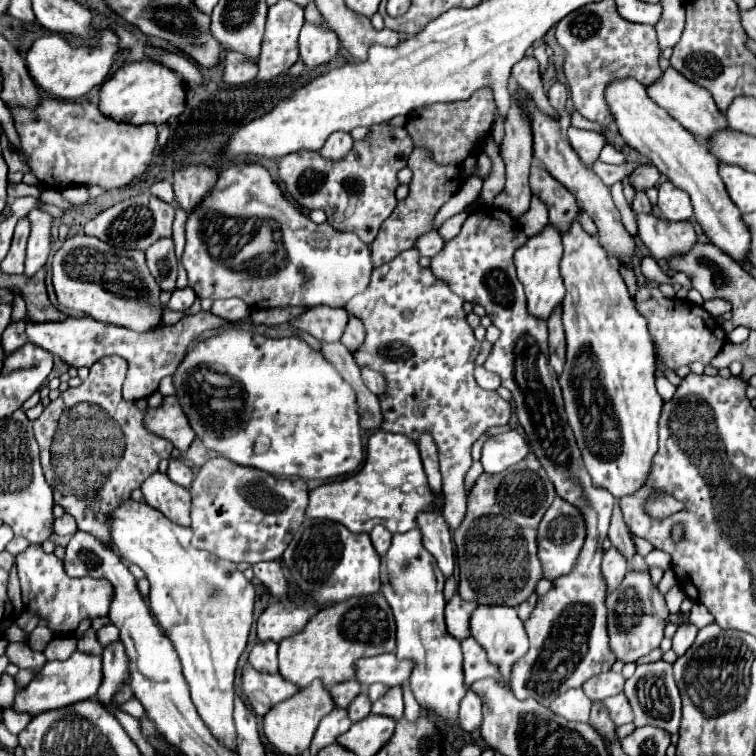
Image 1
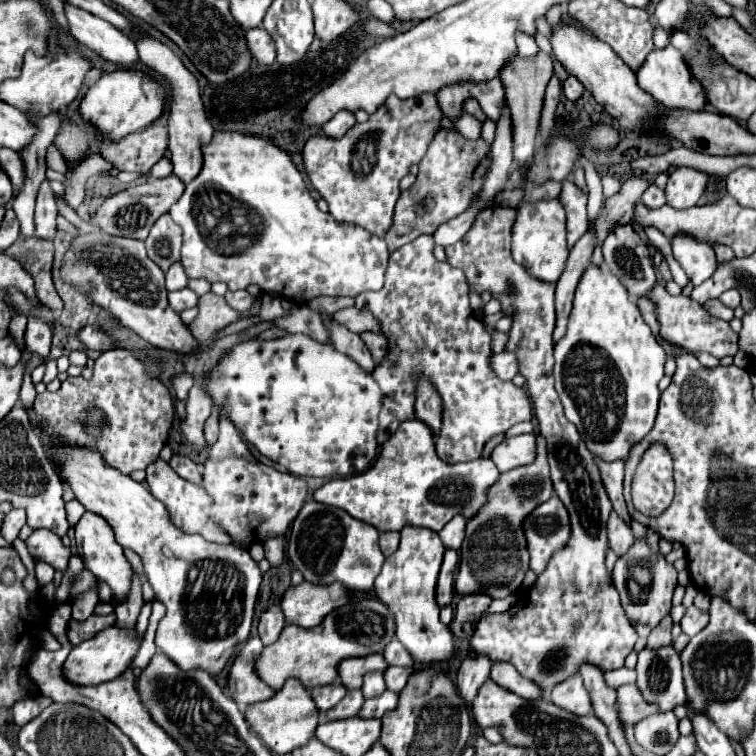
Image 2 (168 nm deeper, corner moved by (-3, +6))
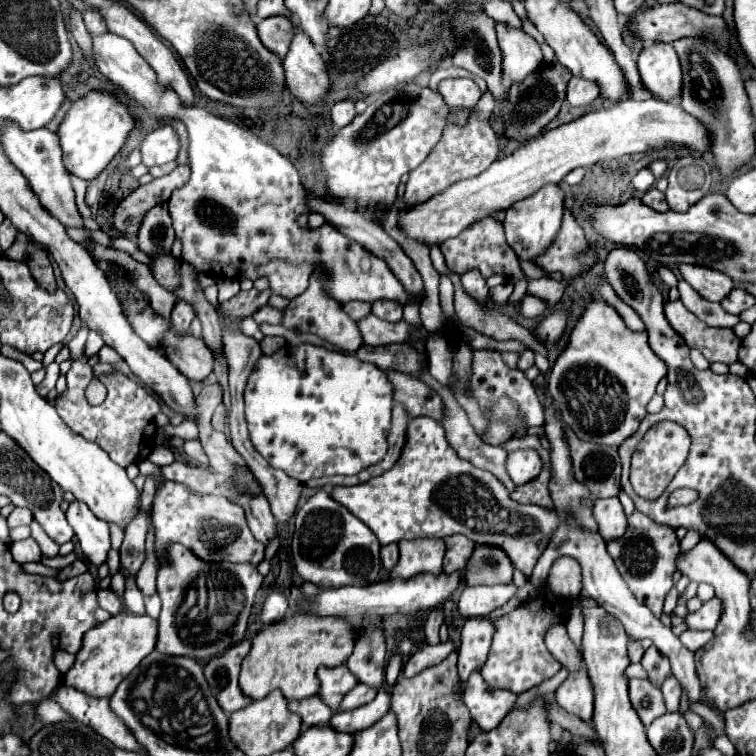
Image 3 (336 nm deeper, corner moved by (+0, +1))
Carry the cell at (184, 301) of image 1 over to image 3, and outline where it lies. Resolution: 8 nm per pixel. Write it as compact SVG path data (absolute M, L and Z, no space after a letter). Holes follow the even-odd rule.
M178 301L178 303L174 305L174 309L172 309L172 315L170 315L170 319L172 319L172 329L174 329L178 335L188 333L190 323L192 323L194 317L196 317L196 313L194 313L192 305L188 305L186 301Z

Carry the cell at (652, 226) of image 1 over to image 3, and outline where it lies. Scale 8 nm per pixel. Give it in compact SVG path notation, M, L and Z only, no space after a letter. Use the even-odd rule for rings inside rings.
M680 265L680 275L708 301L722 301L734 289L732 279L724 277L724 273L716 273L714 269Z

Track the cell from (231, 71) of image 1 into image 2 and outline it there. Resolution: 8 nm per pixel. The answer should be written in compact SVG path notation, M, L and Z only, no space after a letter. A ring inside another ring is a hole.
M251 28L245 34L245 40L253 62L261 66L271 66L275 62L275 46L271 44L271 36L267 36L263 28Z

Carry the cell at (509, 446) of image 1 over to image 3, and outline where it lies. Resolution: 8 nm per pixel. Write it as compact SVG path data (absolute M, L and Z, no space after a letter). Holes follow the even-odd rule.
M518 449L508 455L508 473L516 485L526 485L542 471L540 455L534 449Z

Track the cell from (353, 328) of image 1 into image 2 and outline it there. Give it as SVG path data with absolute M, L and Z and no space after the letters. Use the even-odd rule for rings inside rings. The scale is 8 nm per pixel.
M363 332L361 340L367 344L367 348L371 350L375 362L379 364L379 360L383 360L383 356L387 354L387 338L383 334L375 334L375 332Z

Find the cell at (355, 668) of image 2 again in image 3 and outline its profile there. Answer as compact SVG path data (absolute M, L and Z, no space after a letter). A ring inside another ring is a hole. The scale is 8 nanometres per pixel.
M344 663L338 667L320 667L316 677L320 681L318 697L332 711L338 711L342 695L346 695L356 685L356 677L352 677L352 673L348 671L348 667Z

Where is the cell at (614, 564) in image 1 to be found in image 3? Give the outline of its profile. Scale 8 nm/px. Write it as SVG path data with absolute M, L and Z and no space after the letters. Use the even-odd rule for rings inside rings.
M618 497L594 499L592 513L598 521L598 533L604 537L604 541L620 537L626 531L626 515Z

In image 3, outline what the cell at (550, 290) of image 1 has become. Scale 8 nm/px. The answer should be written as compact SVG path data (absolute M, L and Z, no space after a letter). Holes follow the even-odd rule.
M548 183L540 187L536 193L532 193L522 201L516 201L506 211L504 231L506 231L508 245L516 251L518 257L532 261L536 253L542 253L552 243L552 237L556 237L556 233L560 231L562 215L564 215L564 191L560 189L560 185Z

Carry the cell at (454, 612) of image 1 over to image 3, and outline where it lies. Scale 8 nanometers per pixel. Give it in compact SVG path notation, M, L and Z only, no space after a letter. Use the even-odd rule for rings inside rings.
M478 585L478 587L466 587L460 601L458 611L464 617L476 617L492 613L494 609L502 607L516 595L516 585Z

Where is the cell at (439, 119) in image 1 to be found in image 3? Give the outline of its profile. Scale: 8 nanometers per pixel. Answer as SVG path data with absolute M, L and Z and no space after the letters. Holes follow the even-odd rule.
M444 79L438 91L446 103L456 103L458 107L474 107L482 95L472 79Z

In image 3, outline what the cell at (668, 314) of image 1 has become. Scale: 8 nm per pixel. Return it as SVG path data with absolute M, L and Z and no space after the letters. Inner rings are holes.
M666 301L666 319L684 337L688 347L700 349L700 353L710 361L732 365L738 361L738 349L742 339L736 337L732 329L708 327L694 313L690 313L682 301Z

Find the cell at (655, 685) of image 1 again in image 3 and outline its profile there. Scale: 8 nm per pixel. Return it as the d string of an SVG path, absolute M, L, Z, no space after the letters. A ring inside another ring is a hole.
M654 645L644 653L644 661L642 661L644 669L650 675L650 681L656 685L662 685L662 681L670 675L670 665L668 665L668 657L664 657Z

